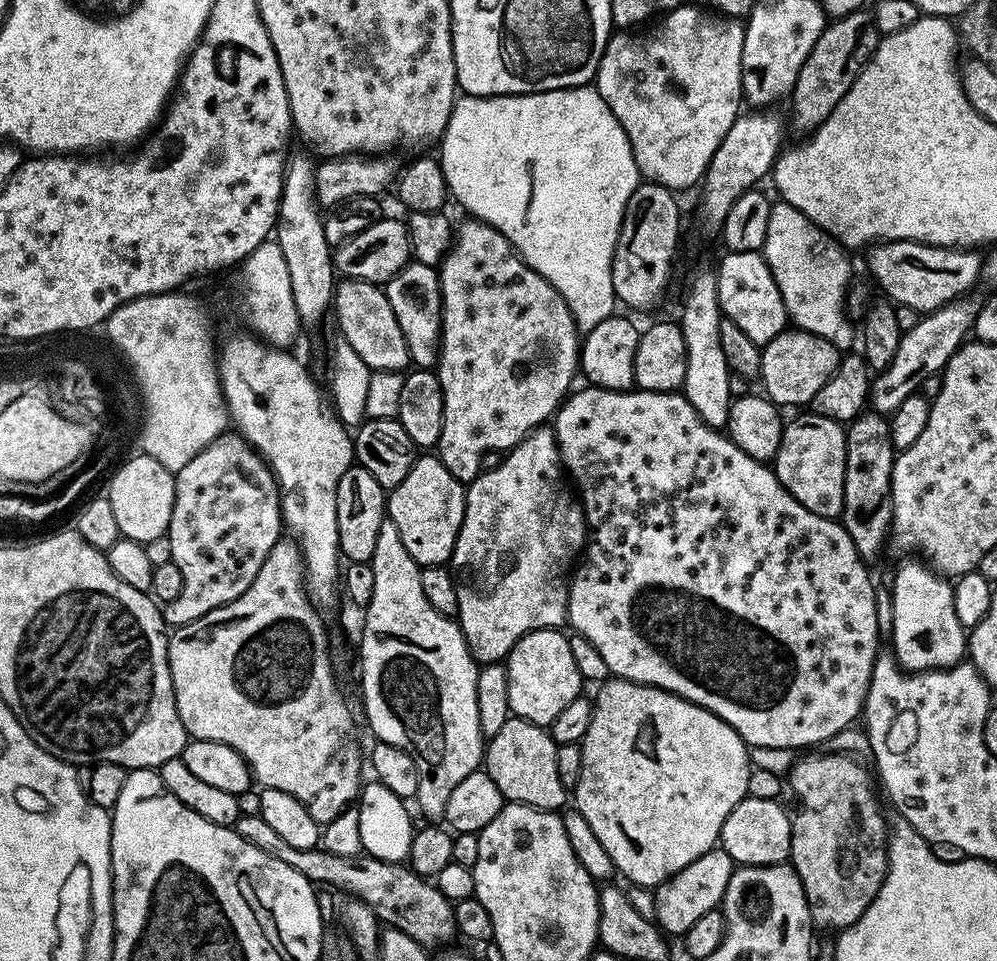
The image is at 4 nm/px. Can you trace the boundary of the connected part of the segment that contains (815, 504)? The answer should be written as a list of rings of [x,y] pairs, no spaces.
[[[807,414],[784,425],[782,442],[774,461],[780,485],[806,510],[827,520],[836,520],[842,510],[846,478],[846,428],[839,420]]]

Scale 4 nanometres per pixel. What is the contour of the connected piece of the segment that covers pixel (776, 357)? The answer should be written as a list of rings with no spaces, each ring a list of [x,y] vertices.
[[[792,326],[780,332],[778,338],[763,345],[760,354],[759,383],[764,383],[763,395],[773,404],[811,405],[814,394],[830,382],[834,370],[840,365],[841,349],[835,348],[826,338],[818,338],[818,334],[803,332],[802,329]]]

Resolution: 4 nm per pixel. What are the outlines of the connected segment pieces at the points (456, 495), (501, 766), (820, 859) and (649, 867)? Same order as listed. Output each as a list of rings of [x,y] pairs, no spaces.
[[[430,454],[421,455],[416,459],[410,474],[406,474],[406,478],[402,478],[402,482],[398,482],[398,486],[391,489],[386,496],[387,519],[392,520],[394,526],[398,526],[398,535],[402,537],[402,546],[406,546],[410,558],[414,558],[414,562],[421,568],[429,568],[435,564],[444,566],[451,561],[452,551],[456,545],[464,517],[464,494],[466,491],[465,485],[456,480],[454,474],[450,474],[450,470],[446,470],[439,455],[426,455]]]
[[[511,715],[506,726],[487,741],[482,768],[490,778],[494,778],[494,786],[498,786],[505,801],[541,808],[544,812],[556,812],[565,807],[566,796],[566,789],[558,779],[556,746],[547,727]]]
[[[821,751],[820,756],[797,759],[787,773],[786,784],[792,787],[800,809],[792,816],[792,854],[790,863],[802,882],[813,925],[820,928],[843,930],[850,927],[874,902],[888,869],[889,821],[876,801],[872,789],[873,777],[863,768],[859,759],[838,752]]]
[[[609,678],[597,688],[600,689],[597,690],[592,700],[590,730],[586,730],[584,739],[579,743],[582,750],[582,774],[574,790],[574,796],[576,796],[574,808],[582,814],[582,818],[586,818],[586,826],[594,830],[594,838],[598,838],[598,842],[602,842],[602,847],[606,849],[606,854],[610,854],[617,873],[621,877],[624,875],[629,885],[641,884],[644,888],[655,889],[656,885],[678,874],[678,870],[690,866],[694,858],[702,858],[702,854],[717,847],[722,822],[730,818],[730,810],[734,810],[734,806],[738,806],[738,802],[742,802],[748,795],[750,748],[730,725],[722,722],[722,718],[718,718],[702,706],[683,700],[681,696],[675,696],[672,692],[619,678]]]

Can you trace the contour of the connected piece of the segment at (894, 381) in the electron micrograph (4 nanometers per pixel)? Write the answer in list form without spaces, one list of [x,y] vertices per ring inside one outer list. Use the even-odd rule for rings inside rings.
[[[965,294],[938,310],[921,315],[917,324],[901,335],[898,351],[894,353],[890,366],[875,373],[868,389],[871,411],[879,412],[885,418],[891,417],[892,412],[898,410],[902,402],[906,402],[906,398],[917,395],[923,389],[920,387],[932,375],[935,377],[943,373],[948,359],[960,349],[960,345],[969,339],[970,333],[975,329],[981,303],[981,297],[976,297],[976,294]]]

